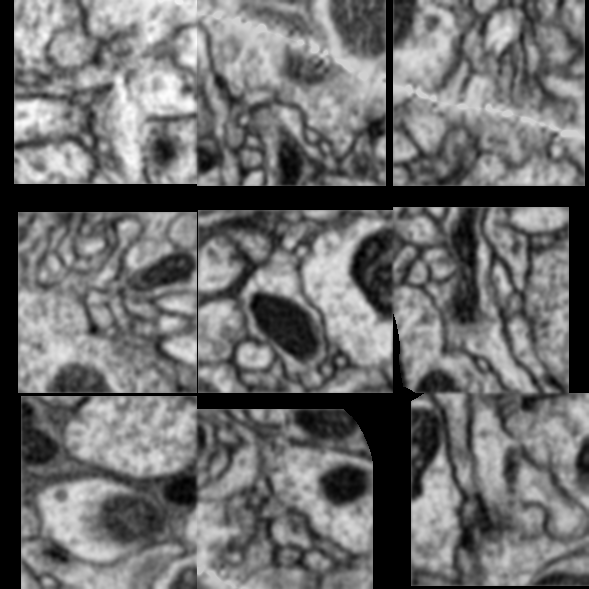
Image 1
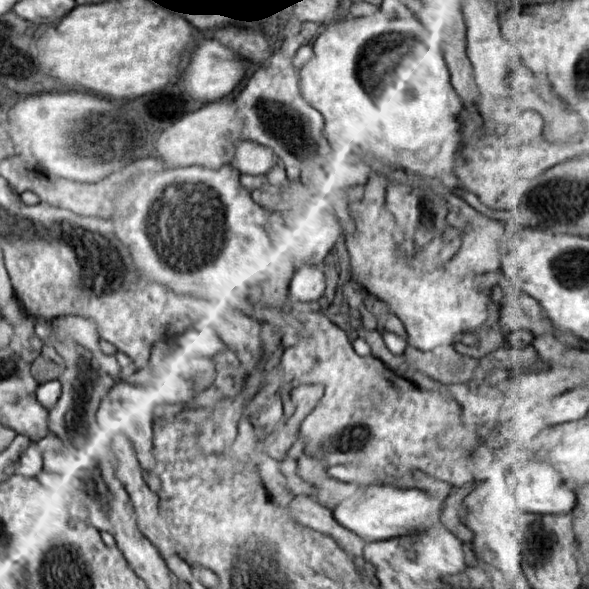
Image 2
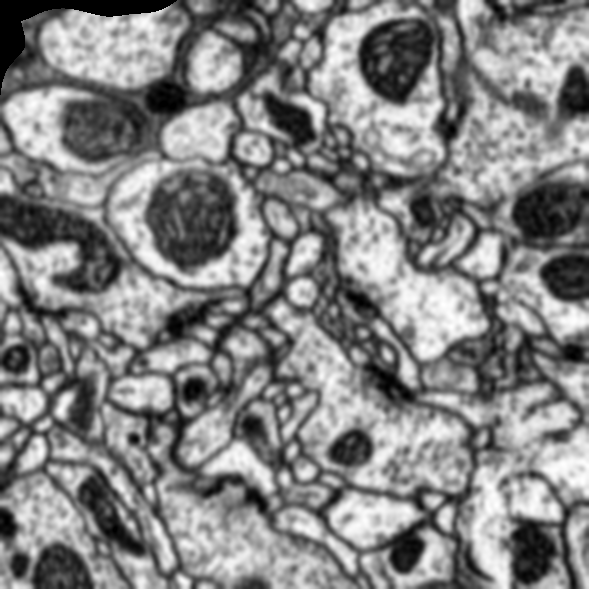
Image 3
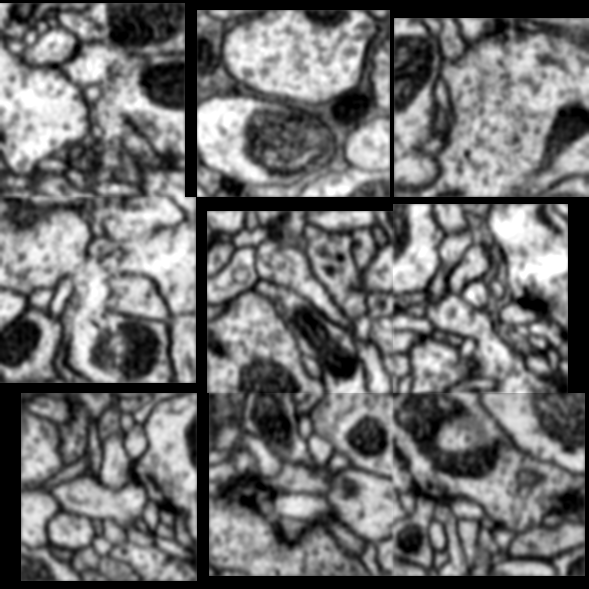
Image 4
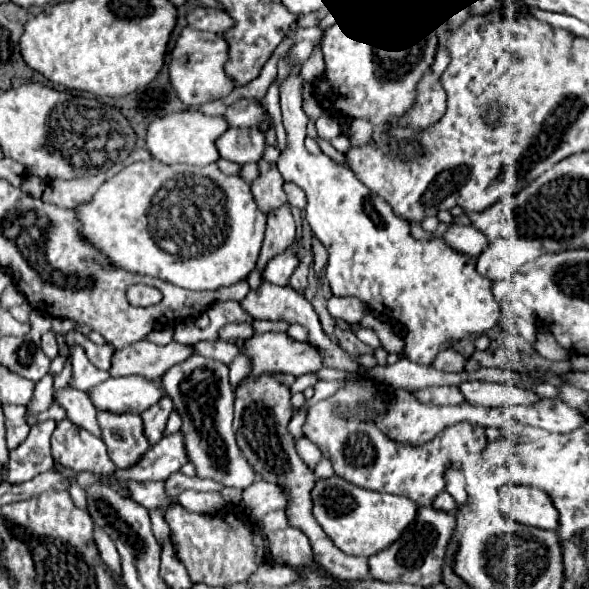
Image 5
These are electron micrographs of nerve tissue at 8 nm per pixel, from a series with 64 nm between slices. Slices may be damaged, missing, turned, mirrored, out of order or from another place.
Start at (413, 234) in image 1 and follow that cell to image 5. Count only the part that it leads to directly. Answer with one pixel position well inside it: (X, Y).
(9, 389)

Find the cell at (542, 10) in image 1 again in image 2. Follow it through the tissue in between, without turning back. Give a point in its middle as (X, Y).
(375, 190)

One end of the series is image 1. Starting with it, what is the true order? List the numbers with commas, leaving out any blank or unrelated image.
1, 2, 3, 4, 5

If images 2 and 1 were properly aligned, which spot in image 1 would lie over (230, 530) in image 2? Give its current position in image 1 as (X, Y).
(55, 361)

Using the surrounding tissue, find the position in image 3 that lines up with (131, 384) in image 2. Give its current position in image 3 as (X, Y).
(136, 375)

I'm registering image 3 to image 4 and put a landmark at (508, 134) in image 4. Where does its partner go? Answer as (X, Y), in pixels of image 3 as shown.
(507, 117)

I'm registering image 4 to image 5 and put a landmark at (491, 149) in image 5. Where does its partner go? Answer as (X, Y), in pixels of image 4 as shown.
(492, 166)

